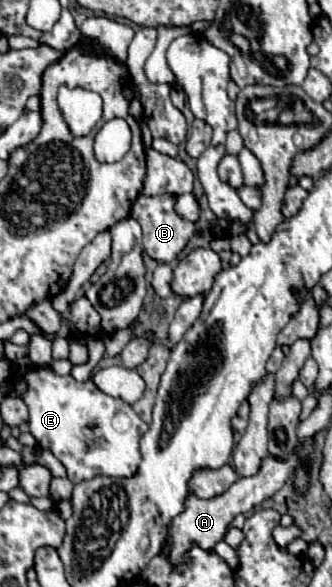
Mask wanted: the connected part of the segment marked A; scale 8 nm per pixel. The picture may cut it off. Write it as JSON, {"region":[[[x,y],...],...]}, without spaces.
{"region":[[[290,455],[286,463],[280,463],[274,457],[266,457],[260,465],[260,471],[254,477],[240,477],[226,493],[222,493],[222,495],[218,495],[210,501],[200,499],[196,495],[190,495],[188,501],[186,501],[186,509],[170,523],[170,543],[172,543],[172,547],[170,547],[170,553],[168,553],[168,561],[174,567],[186,563],[186,553],[192,547],[214,551],[216,543],[224,541],[224,535],[232,525],[232,519],[240,513],[254,511],[258,505],[262,505],[262,501],[270,499],[278,489],[282,489],[282,485],[290,479],[296,463],[298,463],[296,455]]]}

